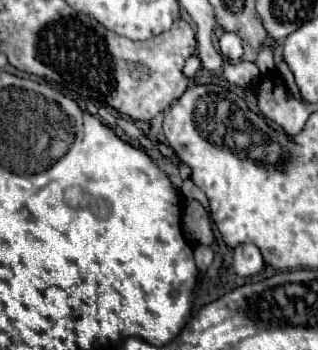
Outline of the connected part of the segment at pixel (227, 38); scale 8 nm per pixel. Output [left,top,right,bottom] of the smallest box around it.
[220,32,242,62]

